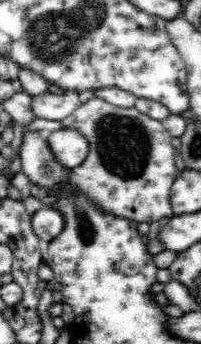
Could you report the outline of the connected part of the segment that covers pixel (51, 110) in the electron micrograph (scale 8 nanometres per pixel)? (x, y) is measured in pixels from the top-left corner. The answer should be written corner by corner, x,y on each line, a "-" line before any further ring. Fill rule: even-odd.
63,89
61,94
46,91
33,99
33,111
37,118
60,120
73,114
81,106
80,92
73,89

